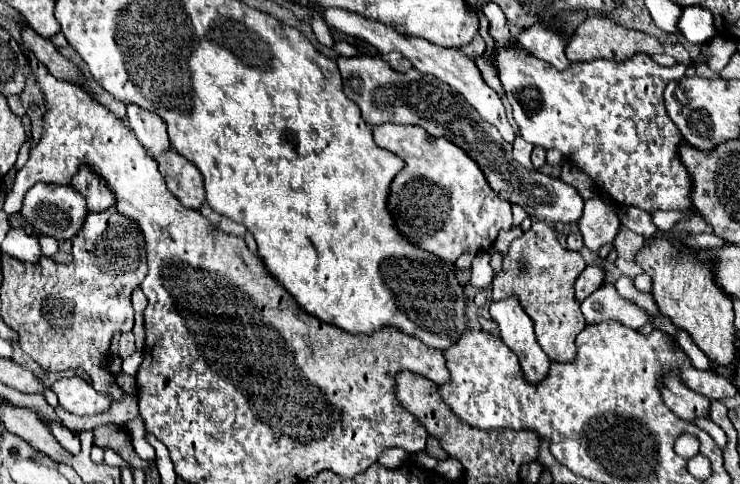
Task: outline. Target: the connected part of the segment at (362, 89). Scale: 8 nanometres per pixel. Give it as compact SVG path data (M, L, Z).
M337 57L335 63L341 71L347 97L359 105L363 119L369 125L419 125L433 137L447 137L451 143L467 151L473 161L477 161L489 181L489 187L501 199L521 205L537 221L575 223L581 217L583 199L571 185L519 165L511 155L511 145L503 141L497 127L481 119L481 115L447 83L441 83L441 79L425 75L417 69L395 73L381 57Z

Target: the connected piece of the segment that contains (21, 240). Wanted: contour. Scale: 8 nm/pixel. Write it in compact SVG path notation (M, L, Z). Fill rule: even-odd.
M9 229L5 241L1 243L1 251L27 263L39 263L43 257L37 237L27 235L23 229Z

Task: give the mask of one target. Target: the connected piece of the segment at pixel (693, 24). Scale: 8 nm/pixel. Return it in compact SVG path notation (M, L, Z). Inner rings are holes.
M683 7L677 19L677 27L689 43L701 45L715 35L713 15L709 15L709 11L705 11L703 7Z

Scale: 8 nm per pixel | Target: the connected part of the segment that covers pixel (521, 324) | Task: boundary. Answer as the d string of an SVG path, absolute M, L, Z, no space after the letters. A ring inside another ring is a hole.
M507 297L503 301L491 303L491 317L499 325L501 339L509 349L519 357L521 371L529 383L539 383L547 377L551 359L541 351L533 323L529 315L525 315L523 307L515 297Z

